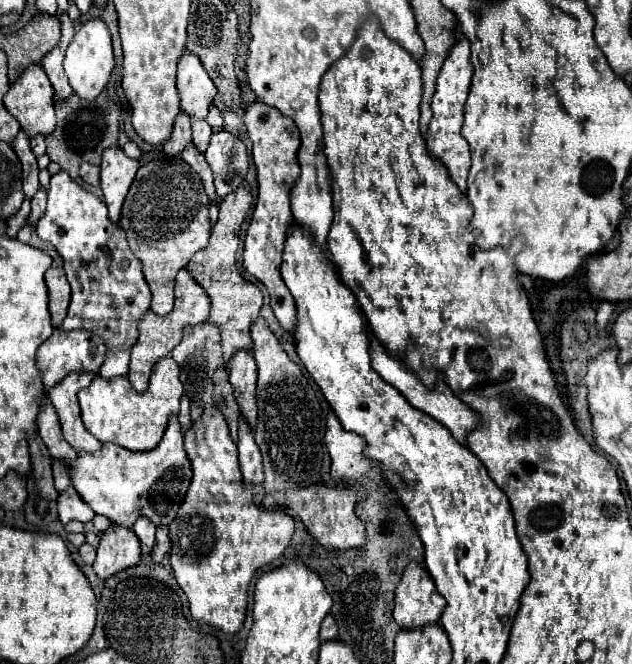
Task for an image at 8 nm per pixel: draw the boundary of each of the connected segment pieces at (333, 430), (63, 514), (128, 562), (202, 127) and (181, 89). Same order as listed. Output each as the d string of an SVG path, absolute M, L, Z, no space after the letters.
M328 415L328 431L326 431L326 445L328 445L328 453L332 459L332 477L334 479L358 479L358 477L370 477L370 479L382 479L382 473L378 469L378 465L370 459L366 459L362 455L362 445L364 439L356 433L348 433L342 429L342 425L338 423L336 415Z
M68 487L66 491L62 491L58 495L58 515L64 525L72 519L86 523L86 521L92 521L94 511L80 499L80 495L76 493L74 487Z
M110 525L100 539L98 555L94 561L94 571L100 579L106 579L126 567L132 567L140 561L142 551L138 537L128 527Z
M192 119L192 143L198 147L198 151L206 151L208 143L210 143L210 135L212 135L212 127L206 119Z
M184 51L178 59L178 93L182 111L192 117L206 117L208 107L216 97L212 79L206 75L200 59L190 51Z

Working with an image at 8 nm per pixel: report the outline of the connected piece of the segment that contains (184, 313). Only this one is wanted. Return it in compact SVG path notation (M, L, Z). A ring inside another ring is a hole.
M182 269L178 271L178 277L176 277L176 303L174 303L174 309L160 317L152 311L148 311L140 323L138 323L138 341L134 343L132 347L132 355L130 355L130 373L128 373L128 379L132 383L132 387L136 391L146 391L148 387L148 377L150 377L150 371L152 371L152 365L162 359L162 357L168 357L170 351L180 343L182 339L182 329L186 325L192 325L192 323L202 323L208 319L208 311L210 311L210 299L206 295L206 291L192 279L192 275Z

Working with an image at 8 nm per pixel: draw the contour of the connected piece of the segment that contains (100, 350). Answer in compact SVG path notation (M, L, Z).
M54 331L40 347L36 353L36 367L42 375L42 383L46 389L54 387L58 381L62 381L68 373L72 371L94 371L98 373L102 361L104 361L104 353L106 353L106 345L104 341L90 333L90 331Z

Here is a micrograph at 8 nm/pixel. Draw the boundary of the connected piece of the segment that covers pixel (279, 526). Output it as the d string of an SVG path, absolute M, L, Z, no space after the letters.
M208 407L204 415L196 423L192 423L192 427L184 435L184 449L192 463L194 477L174 523L168 525L172 541L170 563L178 585L186 593L192 617L196 621L214 625L224 633L236 633L244 625L248 607L246 597L254 573L286 551L294 533L294 519L286 511L270 511L254 503L252 487L246 487L238 467L236 443L230 439L226 421L216 407Z

